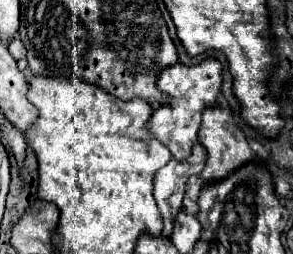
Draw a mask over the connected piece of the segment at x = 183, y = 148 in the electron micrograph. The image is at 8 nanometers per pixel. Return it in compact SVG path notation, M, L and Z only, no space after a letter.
M207 57L197 65L175 63L175 65L165 67L159 73L157 87L169 95L169 105L159 105L159 109L153 111L153 115L147 121L147 129L163 145L169 147L169 151L175 159L183 159L183 157L187 157L187 153L191 153L191 145L197 141L197 131L201 125L201 111L203 111L203 107L213 105L219 95L221 69L223 69L223 65L217 59Z

